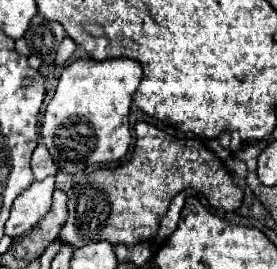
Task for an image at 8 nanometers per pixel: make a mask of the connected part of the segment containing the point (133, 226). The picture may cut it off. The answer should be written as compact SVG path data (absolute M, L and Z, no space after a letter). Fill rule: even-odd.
M136 122L134 132L136 146L130 162L110 170L96 170L68 192L68 220L58 234L62 242L74 248L100 240L112 246L146 242L158 232L170 200L184 188L202 190L214 208L236 210L242 204L242 188L234 184L222 160L200 138L174 138L148 122Z

